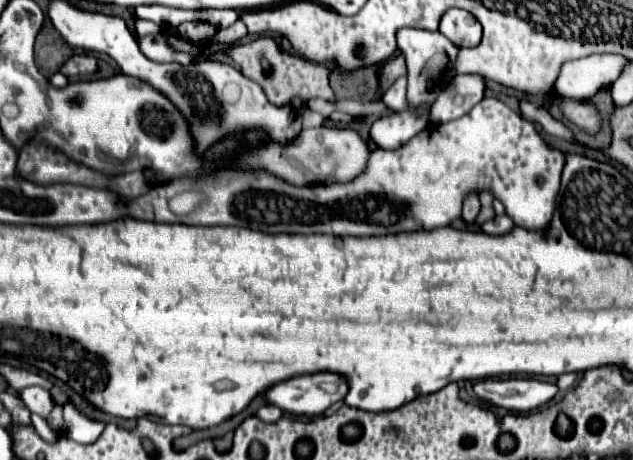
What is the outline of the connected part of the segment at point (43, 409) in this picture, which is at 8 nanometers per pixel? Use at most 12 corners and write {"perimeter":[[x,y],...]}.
{"perimeter":[[41,386],[25,388],[21,400],[43,418],[51,414],[55,402]]}

